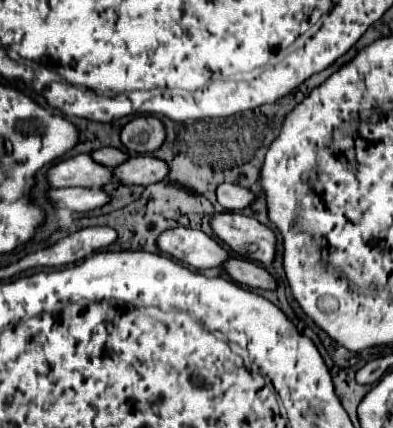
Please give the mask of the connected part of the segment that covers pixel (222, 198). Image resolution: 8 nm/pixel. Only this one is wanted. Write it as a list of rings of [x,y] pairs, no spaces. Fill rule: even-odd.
[[[220,184],[216,190],[216,198],[218,202],[226,208],[226,210],[242,210],[252,202],[252,194],[236,184]]]

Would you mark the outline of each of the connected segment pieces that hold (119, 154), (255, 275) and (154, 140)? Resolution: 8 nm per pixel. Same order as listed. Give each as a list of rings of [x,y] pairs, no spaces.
[[[98,148],[98,150],[90,152],[90,156],[92,156],[92,160],[96,160],[98,164],[102,164],[102,166],[106,166],[106,168],[114,168],[114,166],[122,164],[122,162],[128,158],[128,156],[126,156],[122,150],[118,150],[118,148]]]
[[[230,258],[222,264],[222,270],[236,282],[252,286],[252,288],[264,288],[264,290],[272,290],[276,288],[274,278],[262,270],[260,266],[248,262],[248,260],[240,260],[240,258]]]
[[[138,116],[132,118],[120,132],[120,142],[128,150],[128,154],[146,154],[160,148],[164,142],[164,126],[154,116]]]

